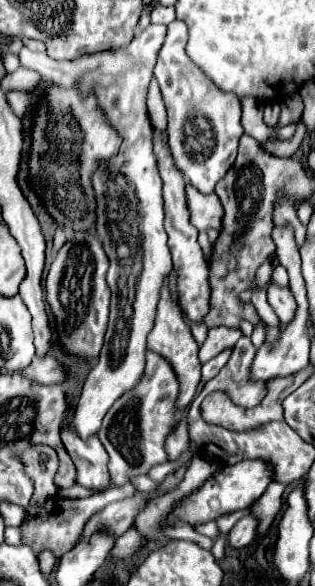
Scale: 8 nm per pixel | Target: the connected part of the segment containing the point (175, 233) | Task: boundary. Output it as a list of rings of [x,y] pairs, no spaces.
[[[154,130],[154,152],[158,158],[158,170],[164,182],[164,228],[168,232],[168,248],[172,252],[172,260],[174,260],[174,268],[178,270],[178,294],[180,294],[180,306],[182,310],[188,314],[188,318],[192,322],[200,322],[206,314],[208,314],[208,298],[210,298],[210,286],[208,286],[208,262],[204,258],[204,252],[198,244],[198,230],[190,224],[190,214],[186,208],[186,196],[184,196],[184,186],[186,186],[186,178],[184,174],[176,168],[168,144],[166,144],[166,136],[162,136],[160,132]]]

